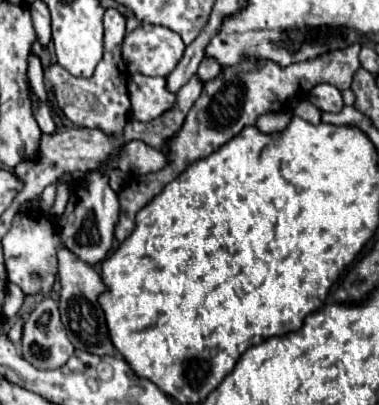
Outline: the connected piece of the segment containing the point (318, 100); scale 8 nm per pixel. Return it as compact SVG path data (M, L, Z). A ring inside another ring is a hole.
M315 84L309 92L309 100L323 112L341 112L343 108L341 92L331 84Z

